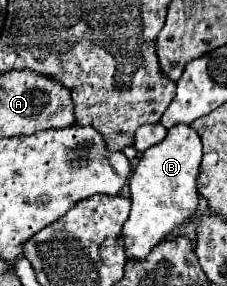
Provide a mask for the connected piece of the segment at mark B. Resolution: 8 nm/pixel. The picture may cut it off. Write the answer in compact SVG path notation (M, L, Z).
M187 124L171 128L163 142L149 148L139 158L131 176L131 216L123 226L123 240L131 260L143 260L165 234L183 222L191 222L199 210L197 174L201 164L201 138Z

